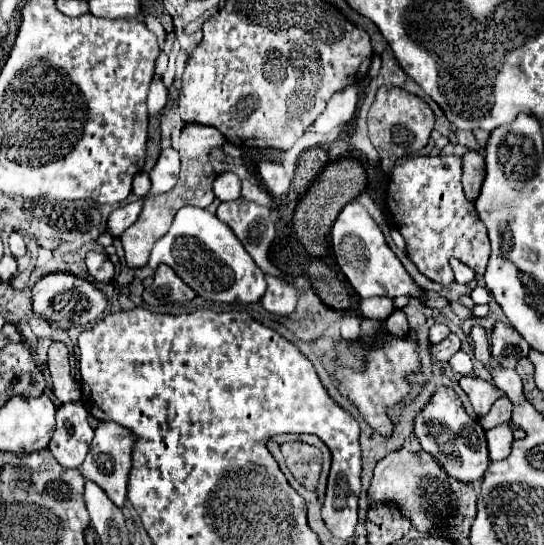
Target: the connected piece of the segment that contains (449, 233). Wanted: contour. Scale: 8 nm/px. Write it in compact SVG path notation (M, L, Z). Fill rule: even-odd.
M422 155L422 157L408 159L406 163L400 163L392 169L388 195L386 195L386 207L392 215L392 221L406 241L408 259L416 265L416 269L424 277L428 277L444 287L454 283L454 271L448 263L450 257L456 257L458 261L462 261L464 265L474 269L476 275L484 275L488 259L490 259L490 241L488 241L486 227L478 219L476 209L472 209L472 203L466 199L460 179L462 179L462 157L458 157L458 155L438 155L438 157Z

